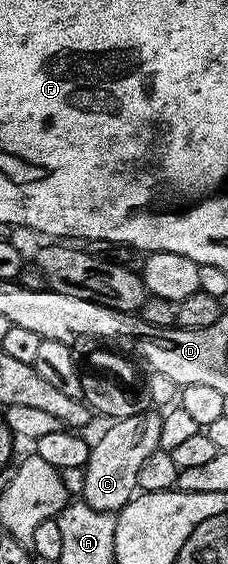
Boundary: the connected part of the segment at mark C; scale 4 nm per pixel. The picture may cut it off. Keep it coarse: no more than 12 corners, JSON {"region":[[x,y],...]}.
{"region":[[162,414],[116,419],[82,468],[82,502],[117,513],[159,450]]}

